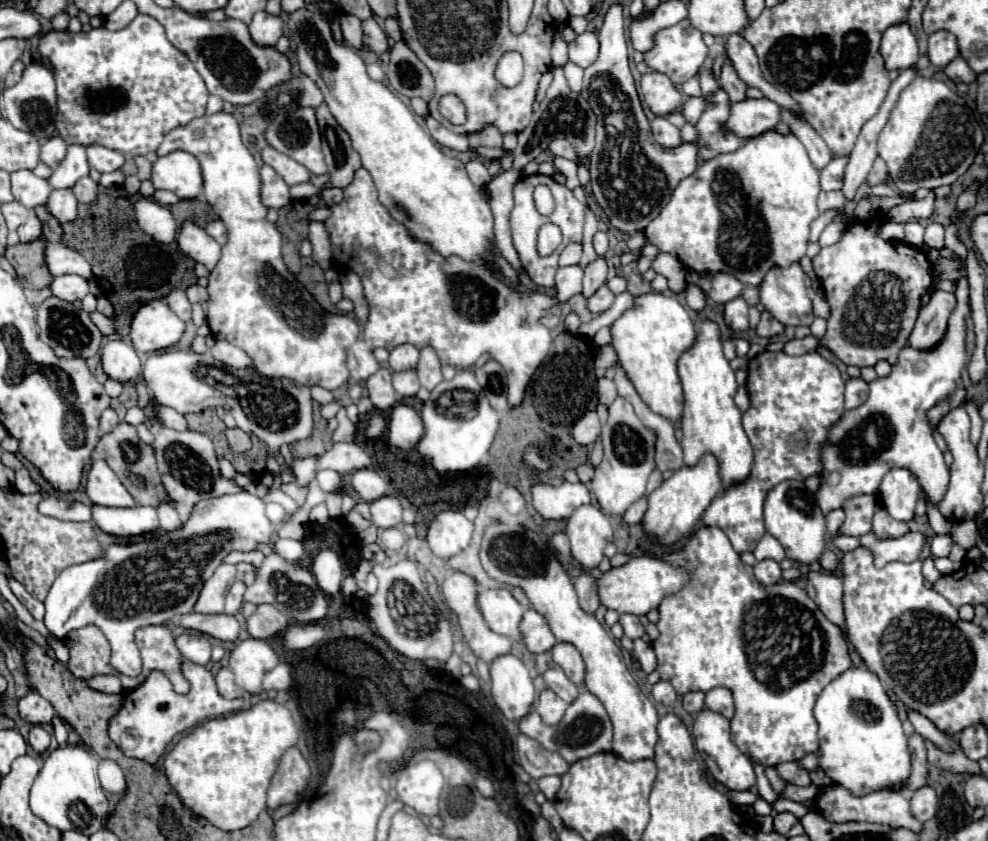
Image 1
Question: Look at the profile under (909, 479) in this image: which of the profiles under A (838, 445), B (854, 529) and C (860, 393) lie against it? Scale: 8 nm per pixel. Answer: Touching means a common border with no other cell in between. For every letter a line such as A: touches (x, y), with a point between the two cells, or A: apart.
A: touches (906, 469)
B: touches (879, 499)
C: apart

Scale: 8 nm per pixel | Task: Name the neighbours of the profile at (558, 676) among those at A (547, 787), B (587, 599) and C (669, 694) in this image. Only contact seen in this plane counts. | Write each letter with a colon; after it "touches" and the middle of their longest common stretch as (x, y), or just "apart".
A: apart
B: apart
C: apart

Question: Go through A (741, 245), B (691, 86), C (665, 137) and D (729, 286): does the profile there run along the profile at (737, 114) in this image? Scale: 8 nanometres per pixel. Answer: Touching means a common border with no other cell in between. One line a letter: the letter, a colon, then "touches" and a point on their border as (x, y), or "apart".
A: touches (762, 132)
B: apart
C: apart
D: apart

